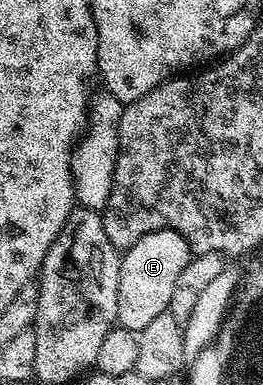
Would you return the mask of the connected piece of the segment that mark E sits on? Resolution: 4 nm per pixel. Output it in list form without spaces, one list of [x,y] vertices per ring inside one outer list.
[[[162,229],[137,239],[137,243],[133,243],[133,247],[122,254],[119,262],[116,322],[122,328],[137,334],[141,327],[146,327],[152,319],[157,319],[157,315],[166,313],[169,299],[173,295],[173,286],[192,256],[189,243],[185,243],[185,239],[177,235],[177,231]]]

